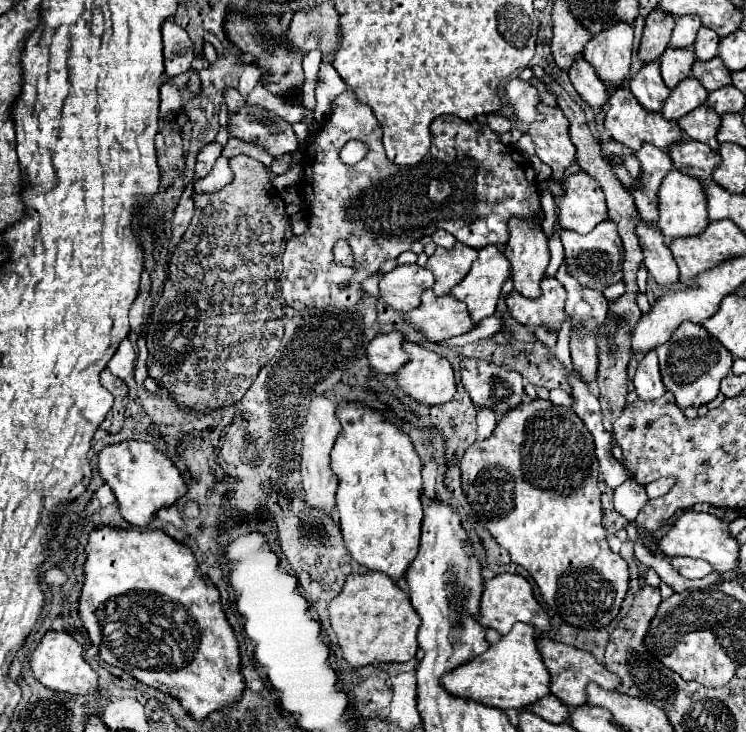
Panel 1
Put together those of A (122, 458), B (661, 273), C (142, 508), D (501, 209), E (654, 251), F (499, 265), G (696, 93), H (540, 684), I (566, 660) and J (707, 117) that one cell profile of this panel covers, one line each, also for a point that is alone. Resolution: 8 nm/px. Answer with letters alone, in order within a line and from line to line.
A C
B E
D
F
G
H
I
J

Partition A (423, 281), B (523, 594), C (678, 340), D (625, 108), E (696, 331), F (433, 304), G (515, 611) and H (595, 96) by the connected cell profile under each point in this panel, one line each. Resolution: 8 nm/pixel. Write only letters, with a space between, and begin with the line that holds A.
A
B G
C E
D
F
H

